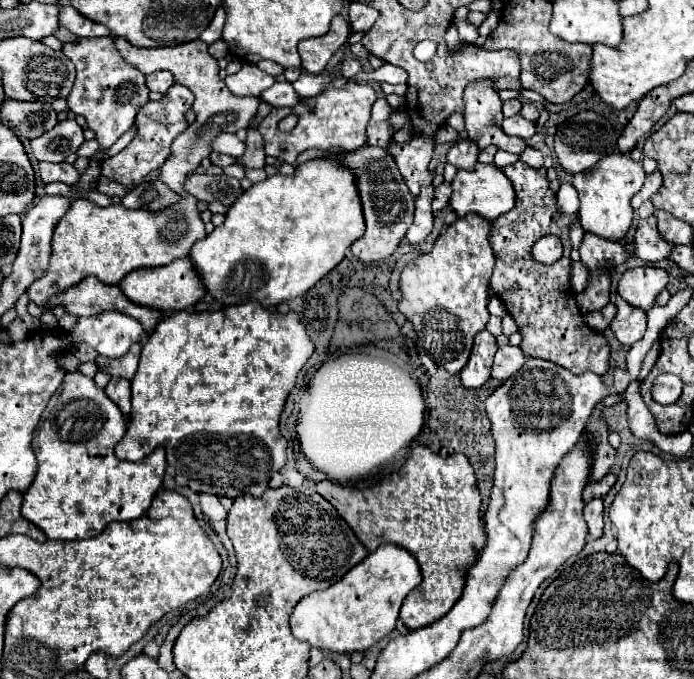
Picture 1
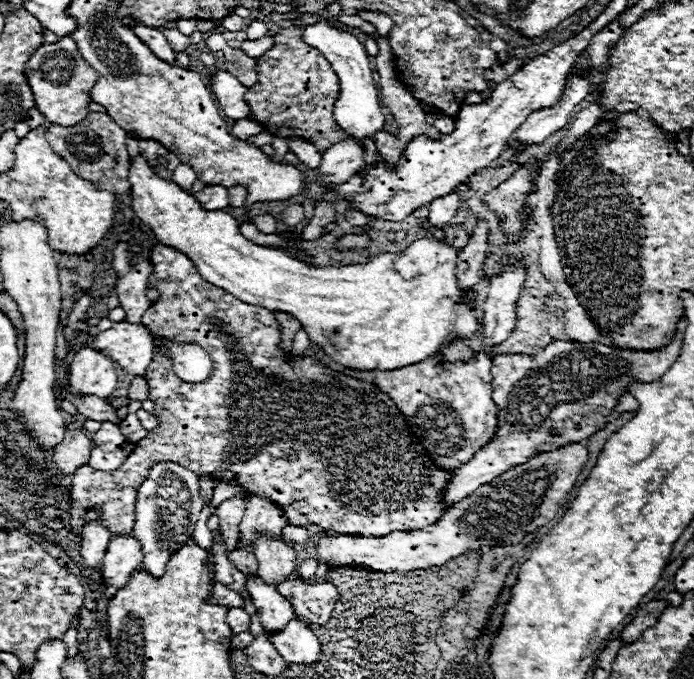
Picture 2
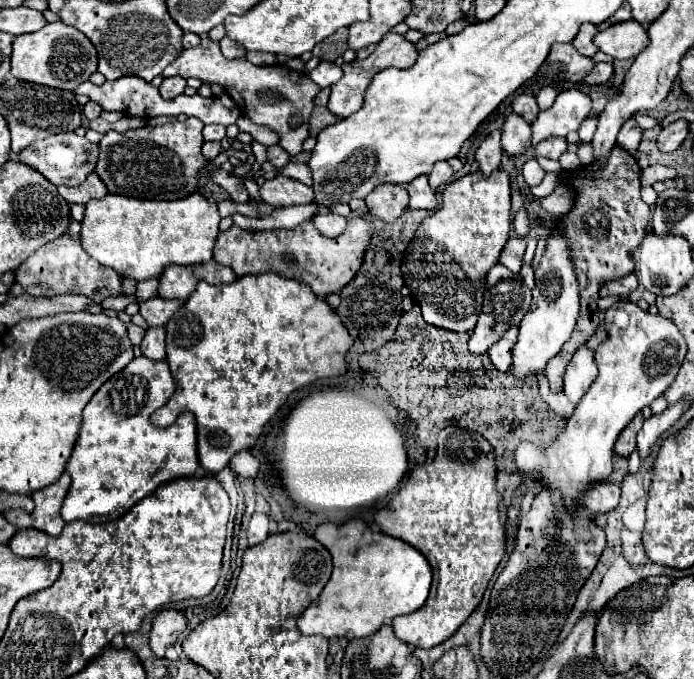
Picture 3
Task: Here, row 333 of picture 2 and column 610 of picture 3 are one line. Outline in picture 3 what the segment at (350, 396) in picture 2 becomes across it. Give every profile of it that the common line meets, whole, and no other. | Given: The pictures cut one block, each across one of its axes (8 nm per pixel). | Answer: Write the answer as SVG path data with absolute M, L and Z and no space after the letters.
M614 146L608 160L602 164L588 164L580 166L576 170L568 170L564 176L564 184L574 194L574 206L572 210L558 222L558 226L552 226L550 232L560 232L572 250L572 262L574 272L580 284L580 316L576 322L576 328L570 336L570 340L562 346L562 350L548 362L546 376L550 380L550 388L554 392L562 390L564 370L568 366L568 360L572 358L574 350L580 344L586 344L588 338L598 328L598 288L606 280L622 278L630 272L634 272L634 258L632 254L640 246L640 240L644 240L644 232L650 226L650 206L642 202L640 198L640 168L632 154L624 152L624 148Z

